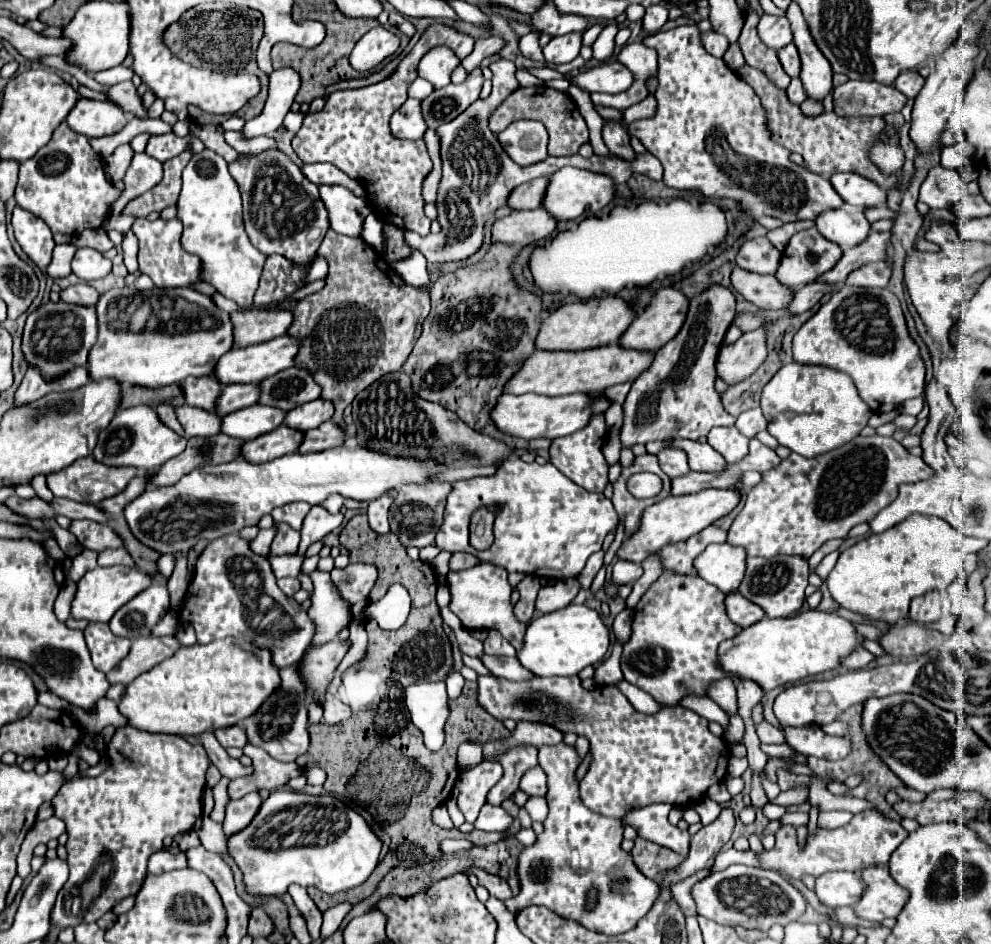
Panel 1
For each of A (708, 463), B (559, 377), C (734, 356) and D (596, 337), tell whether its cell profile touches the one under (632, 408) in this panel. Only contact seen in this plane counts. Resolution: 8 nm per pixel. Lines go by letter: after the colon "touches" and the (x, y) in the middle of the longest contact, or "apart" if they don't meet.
A: touches (685, 438)
B: touches (644, 368)
C: touches (715, 361)
D: apart

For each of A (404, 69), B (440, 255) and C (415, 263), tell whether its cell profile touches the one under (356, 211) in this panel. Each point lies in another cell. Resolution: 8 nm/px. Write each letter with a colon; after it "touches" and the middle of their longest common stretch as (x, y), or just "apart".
A: touches (369, 203)
B: apart
C: apart

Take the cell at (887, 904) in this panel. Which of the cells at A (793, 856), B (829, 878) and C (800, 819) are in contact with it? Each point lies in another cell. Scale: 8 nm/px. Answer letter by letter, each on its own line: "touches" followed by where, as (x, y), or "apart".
A: touches (872, 864)
B: touches (862, 887)
C: apart

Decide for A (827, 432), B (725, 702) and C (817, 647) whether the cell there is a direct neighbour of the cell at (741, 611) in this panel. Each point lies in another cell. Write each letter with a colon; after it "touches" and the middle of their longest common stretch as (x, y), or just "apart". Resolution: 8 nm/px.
A: apart
B: apart
C: touches (755, 622)

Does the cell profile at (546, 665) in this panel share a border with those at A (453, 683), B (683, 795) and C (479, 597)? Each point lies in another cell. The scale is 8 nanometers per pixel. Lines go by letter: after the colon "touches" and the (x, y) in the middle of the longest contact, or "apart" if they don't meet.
A: apart
B: touches (556, 675)
C: touches (523, 636)

